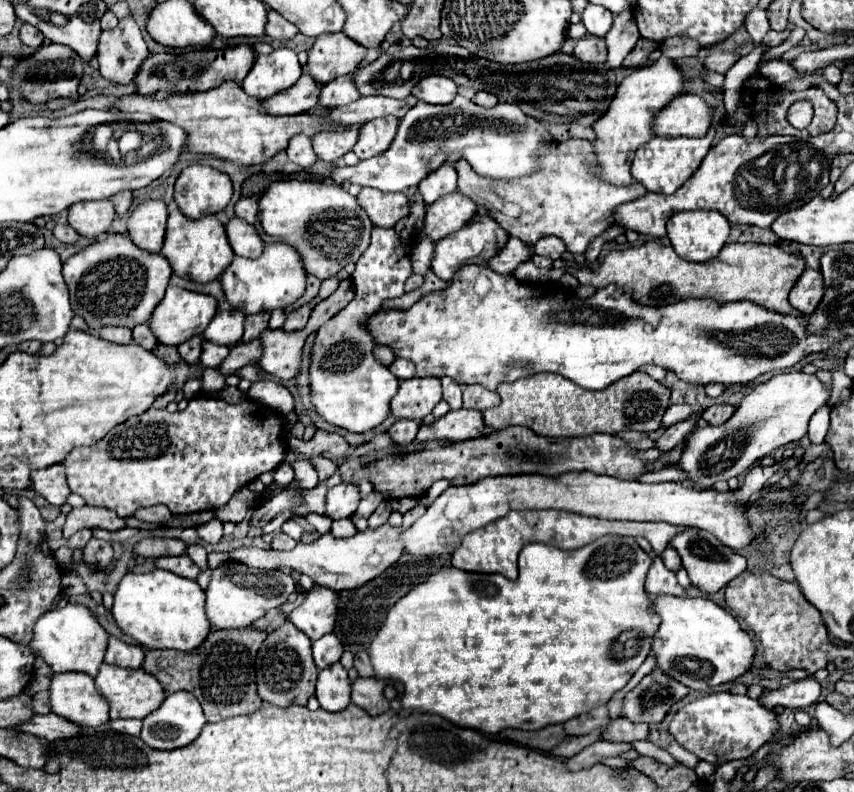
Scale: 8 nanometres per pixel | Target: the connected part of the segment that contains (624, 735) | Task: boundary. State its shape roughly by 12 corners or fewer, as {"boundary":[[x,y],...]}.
{"boundary":[[617,718],[601,738],[609,742],[645,740],[649,726]]}

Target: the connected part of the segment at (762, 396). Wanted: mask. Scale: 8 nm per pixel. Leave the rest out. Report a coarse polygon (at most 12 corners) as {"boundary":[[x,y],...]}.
{"boundary":[[805,372],[755,386],[695,428],[675,466],[713,488],[803,438],[829,390]]}

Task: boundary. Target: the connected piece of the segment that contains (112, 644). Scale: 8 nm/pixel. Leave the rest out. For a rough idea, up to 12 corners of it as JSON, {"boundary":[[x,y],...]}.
{"boundary":[[111,636],[105,662],[121,668],[143,666],[143,650]]}

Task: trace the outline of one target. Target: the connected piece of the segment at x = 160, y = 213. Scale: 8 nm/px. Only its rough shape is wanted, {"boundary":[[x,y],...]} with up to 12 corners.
{"boundary":[[147,200],[131,212],[127,234],[141,250],[159,252],[165,202]]}

